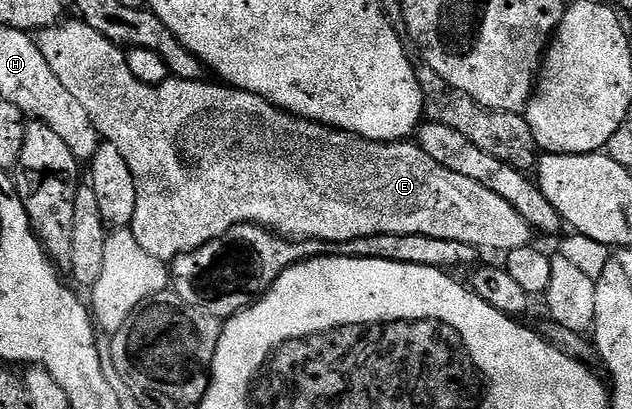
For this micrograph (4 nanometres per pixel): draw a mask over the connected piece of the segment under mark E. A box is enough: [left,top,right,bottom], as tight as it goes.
[36,21,532,261]

